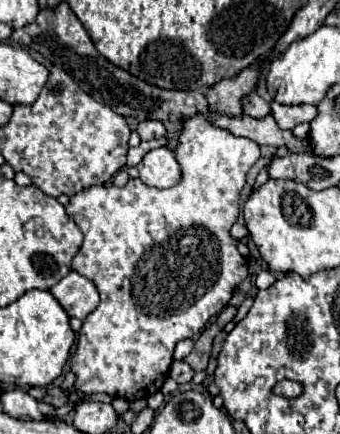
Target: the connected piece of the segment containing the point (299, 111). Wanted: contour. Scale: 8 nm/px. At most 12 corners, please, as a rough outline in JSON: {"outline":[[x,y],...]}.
{"outline":[[316,105],[270,107],[280,129],[294,129],[302,121],[312,121]]}

